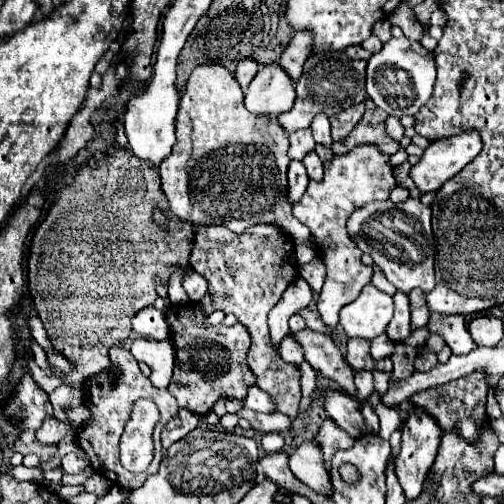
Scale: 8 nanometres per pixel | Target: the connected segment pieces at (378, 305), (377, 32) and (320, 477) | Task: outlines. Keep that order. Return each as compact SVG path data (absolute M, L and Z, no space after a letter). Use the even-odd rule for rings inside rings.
M368 283L358 299L340 311L340 325L348 337L374 339L386 333L386 325L392 317L392 297Z
M382 19L373 25L372 33L373 35L377 36L383 43L386 43L392 37L391 27L392 24L388 19Z
M306 441L302 443L296 453L290 457L288 461L290 471L302 481L306 483L310 489L328 495L332 485L330 485L330 477L326 475L326 469L322 465L322 453L320 449L314 445L314 441Z

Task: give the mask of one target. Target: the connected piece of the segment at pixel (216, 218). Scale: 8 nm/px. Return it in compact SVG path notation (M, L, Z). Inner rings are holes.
M198 65L184 89L176 115L176 145L162 161L162 191L168 197L170 209L194 225L224 225L230 231L244 231L258 223L276 223L294 243L314 245L310 229L292 217L292 205L286 201L286 171L288 171L288 133L276 119L254 115L244 109L244 93L236 77L222 65Z

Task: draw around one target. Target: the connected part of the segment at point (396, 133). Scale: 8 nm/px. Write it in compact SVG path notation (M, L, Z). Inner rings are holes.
M386 117L386 133L388 133L388 137L390 139L394 139L394 141L400 141L402 139L402 135L404 135L404 127L400 125L400 121L396 119L396 117Z

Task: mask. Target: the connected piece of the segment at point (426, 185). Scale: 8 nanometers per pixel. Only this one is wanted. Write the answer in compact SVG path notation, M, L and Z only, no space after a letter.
M476 131L434 141L410 169L410 177L422 193L438 191L448 179L460 173L480 153L480 149L482 141Z

